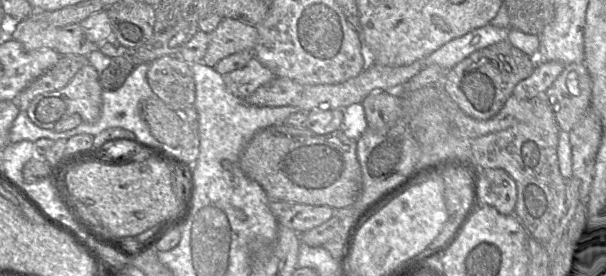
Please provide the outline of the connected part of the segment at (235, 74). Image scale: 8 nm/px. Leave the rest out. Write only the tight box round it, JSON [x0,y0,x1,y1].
[224,56,275,99]

